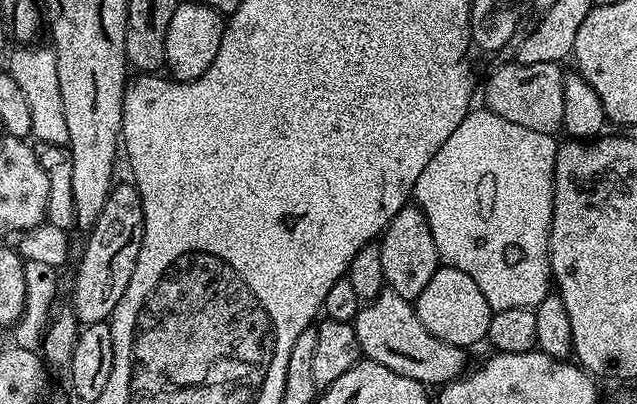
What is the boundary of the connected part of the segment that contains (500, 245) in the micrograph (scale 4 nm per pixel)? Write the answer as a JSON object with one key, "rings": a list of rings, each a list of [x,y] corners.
{"rings":[[[486,107],[477,108],[470,108],[463,123],[459,123],[459,127],[455,127],[455,131],[451,131],[447,143],[443,143],[443,147],[439,147],[439,151],[435,151],[435,155],[431,155],[431,163],[427,163],[427,167],[423,167],[423,175],[419,175],[419,179],[415,183],[412,200],[427,219],[431,239],[435,239],[435,251],[441,265],[450,265],[463,271],[463,275],[471,275],[471,279],[475,279],[475,283],[479,286],[479,291],[483,291],[483,299],[487,299],[487,303],[495,311],[511,307],[536,310],[537,305],[543,303],[543,299],[551,292],[549,228],[553,218],[553,168],[555,167],[558,142],[550,134],[533,131],[516,123],[509,123],[507,119],[503,119],[502,116],[493,113]]]}

